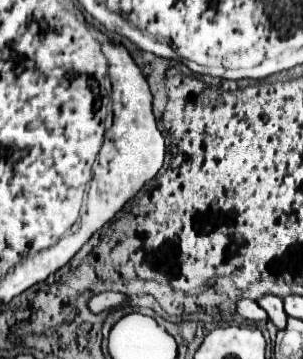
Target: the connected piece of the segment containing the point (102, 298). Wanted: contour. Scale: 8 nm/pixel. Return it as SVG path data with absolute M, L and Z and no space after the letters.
M103 291L103 293L95 293L91 295L91 299L87 301L87 307L93 313L101 313L105 309L111 307L119 307L123 301L127 301L127 297L123 293L113 293L113 291Z

